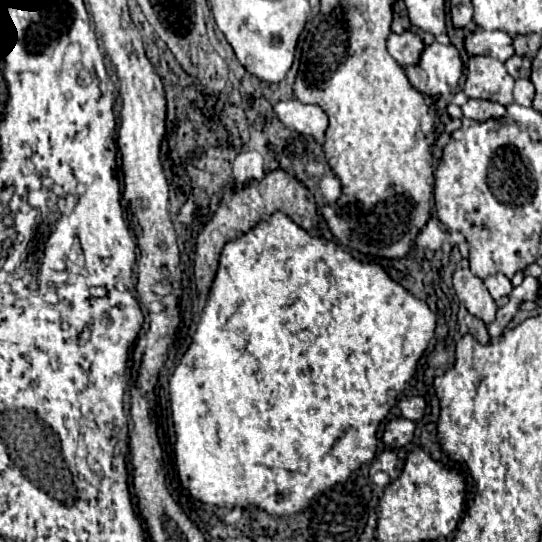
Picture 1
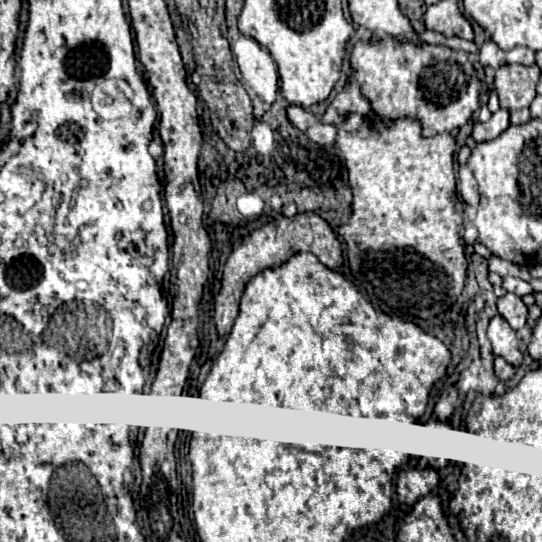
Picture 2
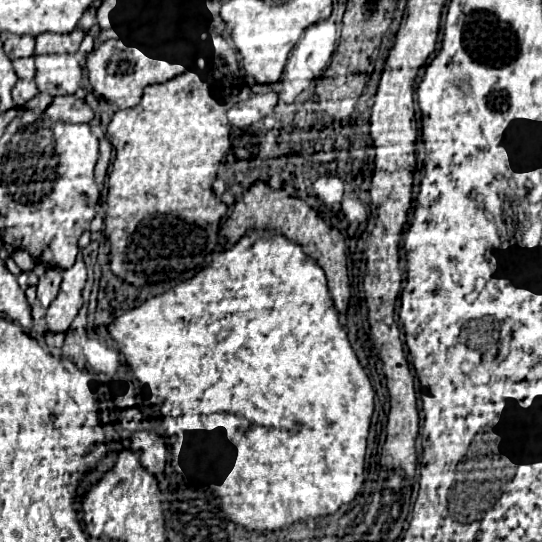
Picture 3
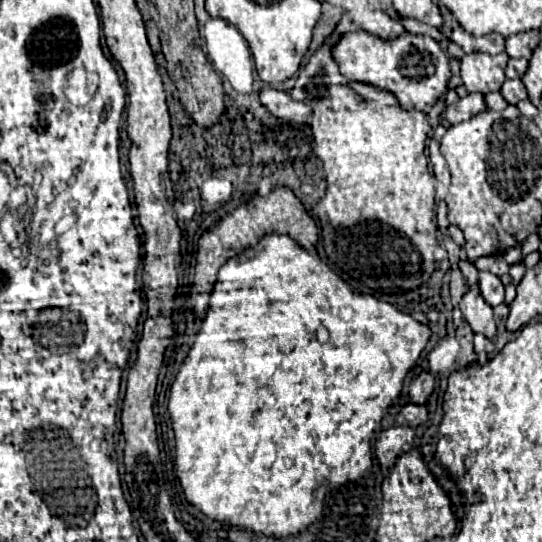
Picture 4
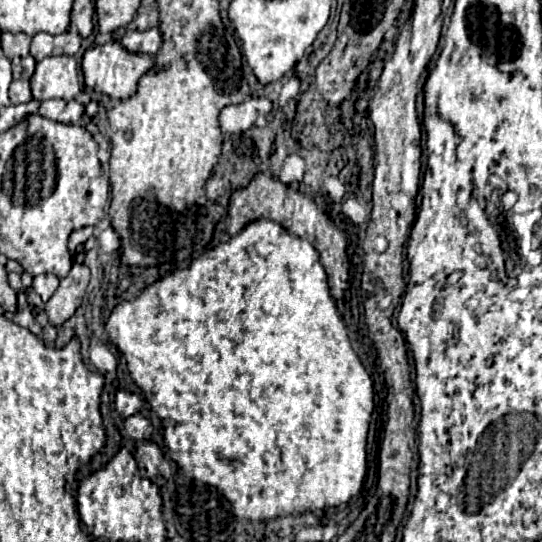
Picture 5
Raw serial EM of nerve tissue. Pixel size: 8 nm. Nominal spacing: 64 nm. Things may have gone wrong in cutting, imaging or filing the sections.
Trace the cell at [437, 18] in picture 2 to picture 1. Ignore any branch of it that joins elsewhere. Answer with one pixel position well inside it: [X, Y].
[426, 4]

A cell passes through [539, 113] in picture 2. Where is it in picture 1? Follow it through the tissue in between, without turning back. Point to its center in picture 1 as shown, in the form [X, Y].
[525, 92]

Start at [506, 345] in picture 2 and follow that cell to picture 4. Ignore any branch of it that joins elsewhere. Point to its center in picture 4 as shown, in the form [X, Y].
[480, 314]

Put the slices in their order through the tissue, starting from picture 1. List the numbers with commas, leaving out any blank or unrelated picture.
1, 5, 3, 4, 2

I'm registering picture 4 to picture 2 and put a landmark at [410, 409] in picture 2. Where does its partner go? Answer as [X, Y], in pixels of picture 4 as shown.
[388, 390]

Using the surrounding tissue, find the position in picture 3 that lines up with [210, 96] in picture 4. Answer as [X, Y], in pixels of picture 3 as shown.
[331, 96]

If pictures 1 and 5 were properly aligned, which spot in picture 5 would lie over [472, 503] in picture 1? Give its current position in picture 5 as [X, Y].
[69, 503]

